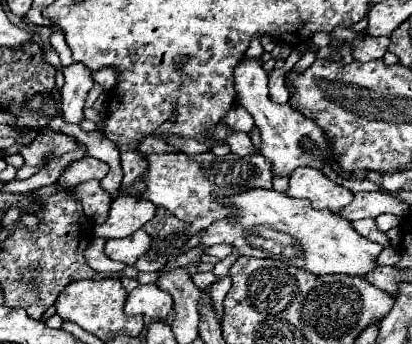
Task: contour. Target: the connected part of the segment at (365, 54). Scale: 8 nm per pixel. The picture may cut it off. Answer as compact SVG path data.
M337 29L337 33L333 33L333 37L347 41L351 45L351 55L355 61L367 63L367 61L375 61L375 59L383 59L387 45L389 45L389 37L367 37L361 39L361 35L353 33L351 29Z

